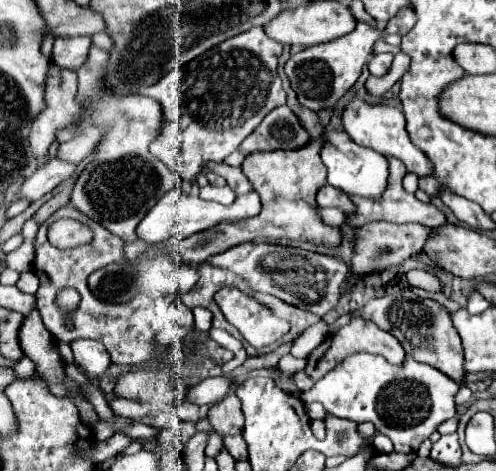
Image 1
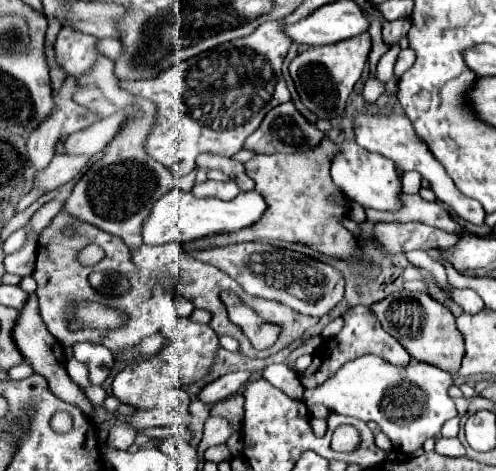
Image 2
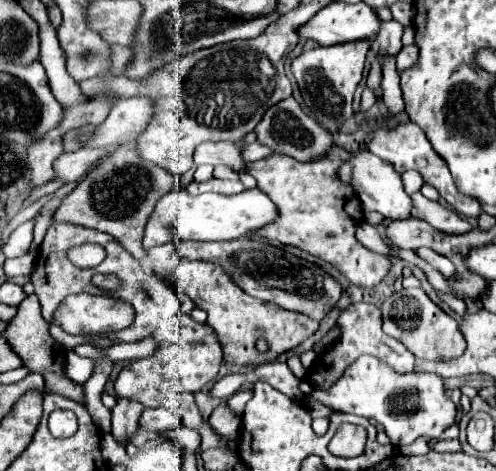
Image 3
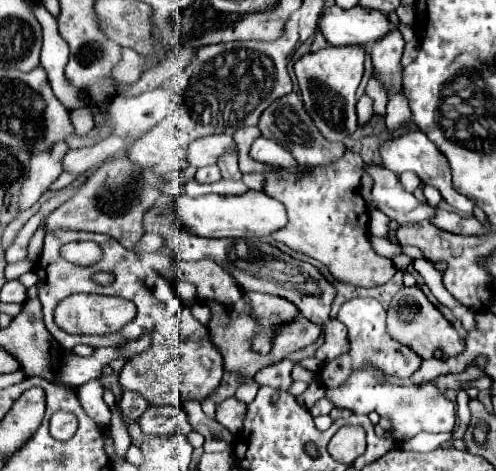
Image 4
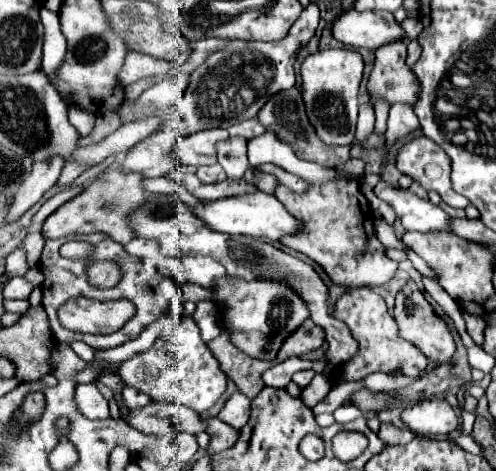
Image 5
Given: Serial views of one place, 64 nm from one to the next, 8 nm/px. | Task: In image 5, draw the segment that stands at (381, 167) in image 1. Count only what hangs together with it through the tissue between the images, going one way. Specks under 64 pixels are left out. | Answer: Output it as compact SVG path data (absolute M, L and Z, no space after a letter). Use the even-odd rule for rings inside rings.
M384 180L376 184L374 192L380 200L388 202L394 208L396 216L400 218L406 230L420 230L420 232L450 230L448 228L450 216L440 206L434 206L430 200L424 200L412 194L410 190L404 190L398 184Z

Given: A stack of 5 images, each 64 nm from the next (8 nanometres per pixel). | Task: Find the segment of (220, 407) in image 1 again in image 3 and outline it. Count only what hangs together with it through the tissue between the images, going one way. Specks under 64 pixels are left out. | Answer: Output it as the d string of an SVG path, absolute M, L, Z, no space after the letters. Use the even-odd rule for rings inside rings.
M244 390L244 392L236 392L234 396L230 396L224 404L226 404L230 410L242 414L242 410L244 410L244 406L246 406L248 400L250 400L250 390Z

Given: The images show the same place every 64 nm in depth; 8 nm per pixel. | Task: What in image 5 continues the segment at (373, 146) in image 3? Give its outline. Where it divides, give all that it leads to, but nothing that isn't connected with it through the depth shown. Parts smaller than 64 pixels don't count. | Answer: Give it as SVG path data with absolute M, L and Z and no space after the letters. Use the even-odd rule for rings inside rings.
M414 136L396 154L396 168L412 176L426 190L436 190L452 208L466 208L468 198L460 196L450 186L450 160L440 146L426 136Z

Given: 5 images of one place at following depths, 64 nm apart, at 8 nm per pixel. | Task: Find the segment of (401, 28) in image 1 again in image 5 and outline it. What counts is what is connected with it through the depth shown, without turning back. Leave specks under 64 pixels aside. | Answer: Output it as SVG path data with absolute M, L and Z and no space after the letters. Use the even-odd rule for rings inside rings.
M396 40L380 46L376 52L374 68L368 80L368 92L372 102L378 98L394 102L414 104L418 86L412 70L406 66L406 42Z

